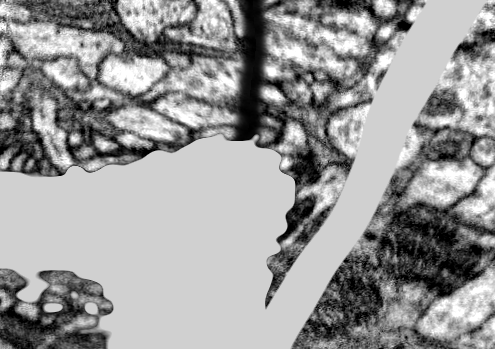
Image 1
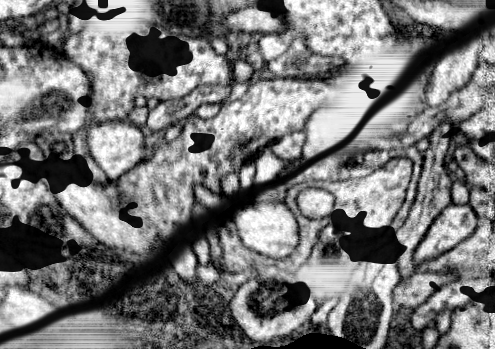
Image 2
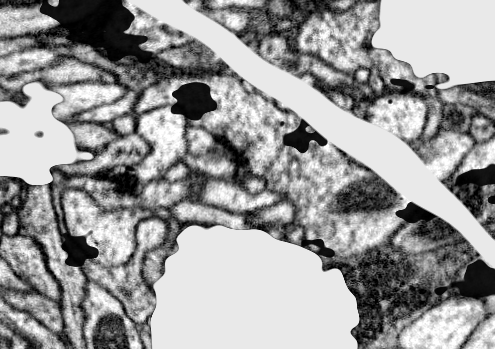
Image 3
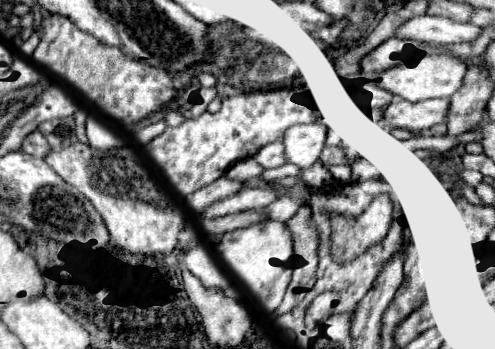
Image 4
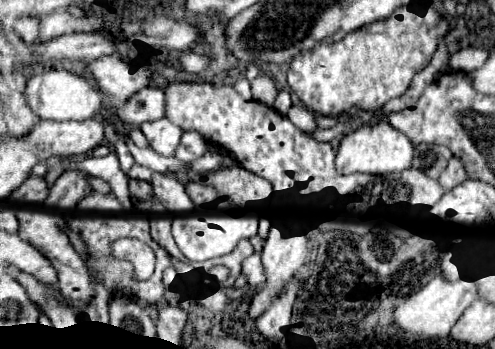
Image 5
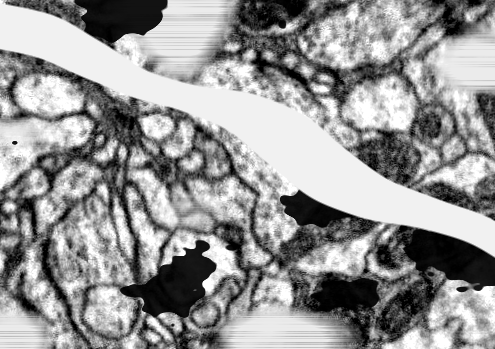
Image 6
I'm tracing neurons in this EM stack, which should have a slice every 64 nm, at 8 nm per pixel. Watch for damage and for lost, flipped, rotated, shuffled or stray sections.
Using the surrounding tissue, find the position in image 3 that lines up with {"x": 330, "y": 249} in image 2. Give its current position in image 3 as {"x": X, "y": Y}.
{"x": 141, "y": 279}

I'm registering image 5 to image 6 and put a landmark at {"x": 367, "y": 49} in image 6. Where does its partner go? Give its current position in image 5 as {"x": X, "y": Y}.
{"x": 354, "y": 94}

